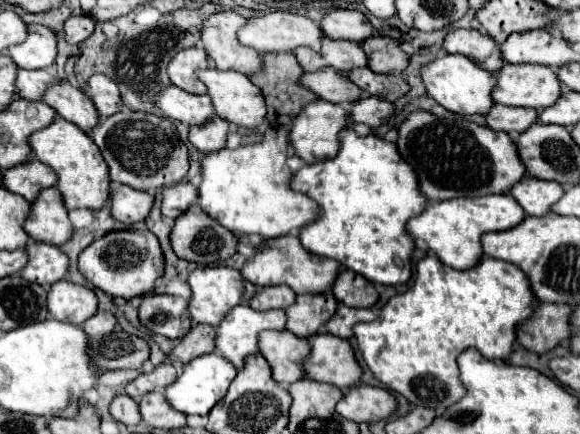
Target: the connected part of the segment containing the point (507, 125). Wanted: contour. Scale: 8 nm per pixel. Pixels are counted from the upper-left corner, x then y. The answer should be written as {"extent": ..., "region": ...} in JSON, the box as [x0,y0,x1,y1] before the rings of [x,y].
{"extent":[487,105,537,135],"region":[[[493,105],[487,115],[487,127],[505,131],[509,135],[521,135],[535,123],[537,123],[537,109]]]}

